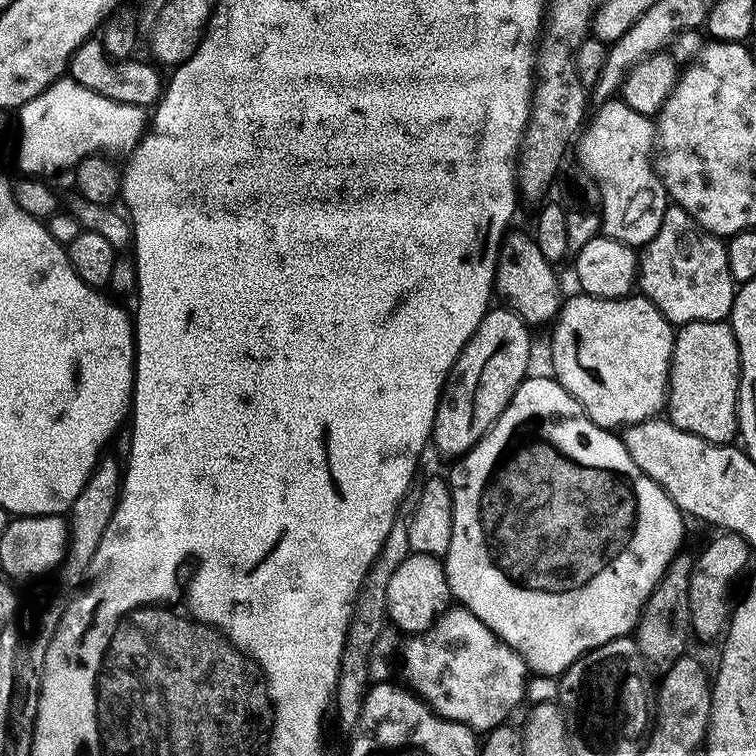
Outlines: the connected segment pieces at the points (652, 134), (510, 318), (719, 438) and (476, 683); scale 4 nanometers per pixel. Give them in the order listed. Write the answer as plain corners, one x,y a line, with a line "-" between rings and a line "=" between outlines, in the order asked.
623,99
610,100
601,103
599,107
597,112
595,109
579,141
578,152
580,148
582,158
580,160
585,171
594,179
595,187
601,194
603,235
610,240
617,240
640,250
662,230
664,215
670,207
668,189
664,186
657,161
654,159
658,152
658,128
649,117
638,114
638,110
630,110
630,106
626,106
=
507,307
489,311
482,326
472,335
472,341
464,348
463,354
452,368
448,381
444,383
444,392
440,396
440,405
436,411
436,429
432,431
434,448
444,456
459,458
472,451
482,437
496,425
498,418
510,406
516,391
529,379
528,367
532,364
532,336
529,325
516,312
509,312
=
731,323
683,325
672,355
672,379
666,405
670,423
712,444
728,446
738,436
739,410
740,347
=
449,611
438,626
424,635
413,635
409,644
403,645
403,683
444,720
464,724
477,734
487,734
505,727
516,707
525,703
530,669
474,613
459,611

